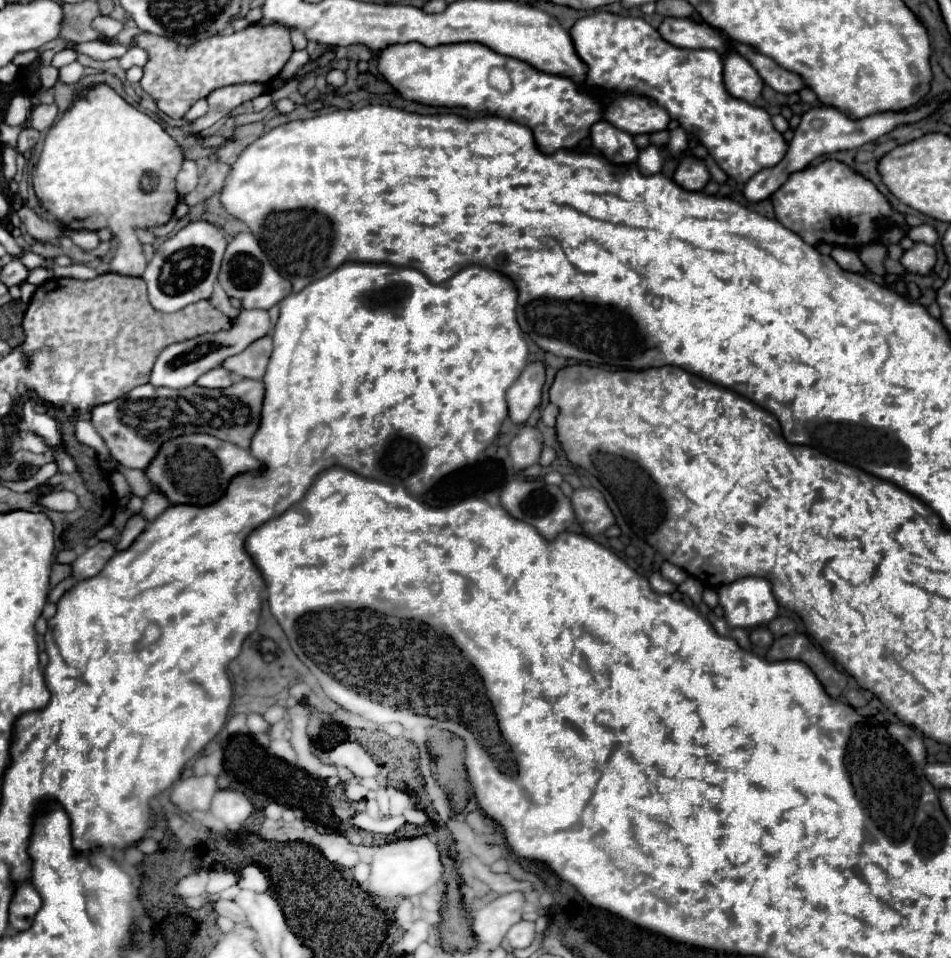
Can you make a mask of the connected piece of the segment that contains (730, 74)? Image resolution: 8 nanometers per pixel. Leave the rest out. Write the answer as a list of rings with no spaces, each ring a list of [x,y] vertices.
[[[739,53],[727,55],[723,65],[723,81],[727,91],[737,99],[753,103],[761,95],[761,89],[765,85],[755,67]]]

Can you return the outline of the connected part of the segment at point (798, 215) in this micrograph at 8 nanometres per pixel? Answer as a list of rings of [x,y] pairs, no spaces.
[[[823,161],[811,169],[793,173],[781,187],[781,203],[775,205],[777,221],[795,231],[805,243],[817,245],[819,241],[827,241],[849,249],[873,241],[879,229],[887,225],[891,213],[891,203],[875,185],[839,161]]]

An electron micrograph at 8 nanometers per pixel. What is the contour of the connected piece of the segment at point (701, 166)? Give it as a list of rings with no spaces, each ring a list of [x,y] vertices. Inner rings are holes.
[[[687,155],[679,161],[679,167],[673,179],[687,191],[703,191],[703,187],[709,181],[709,171],[701,159]]]

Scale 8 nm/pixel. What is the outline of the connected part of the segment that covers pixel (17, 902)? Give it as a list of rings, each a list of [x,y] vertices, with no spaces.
[[[29,881],[15,883],[15,893],[9,903],[9,925],[17,931],[29,929],[29,921],[41,909],[41,897]]]

